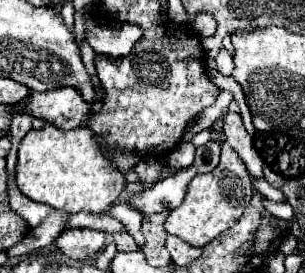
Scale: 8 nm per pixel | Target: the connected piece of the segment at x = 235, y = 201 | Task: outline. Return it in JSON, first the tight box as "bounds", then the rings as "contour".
{"bounds":[166,168,254,248],"contour":[[[216,168],[206,174],[196,174],[186,190],[184,202],[168,214],[166,232],[176,234],[184,242],[202,248],[238,222],[244,208],[250,204],[252,194],[254,190],[248,174],[238,176],[232,170],[222,170],[222,168]]]}

